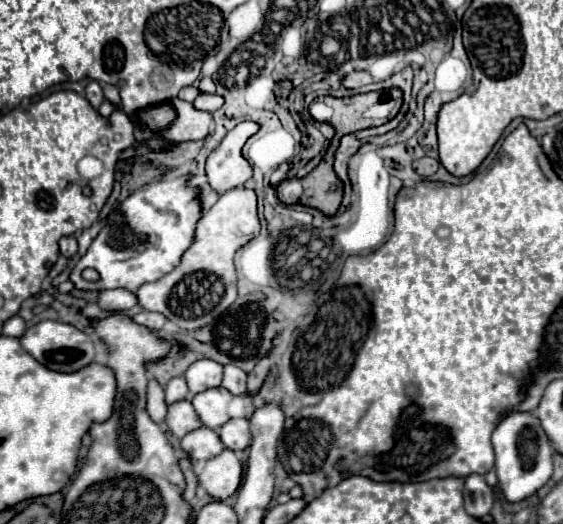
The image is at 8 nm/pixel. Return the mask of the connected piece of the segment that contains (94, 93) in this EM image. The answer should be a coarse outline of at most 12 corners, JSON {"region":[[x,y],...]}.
{"region":[[89,81],[85,97],[95,109],[103,103],[97,81]]}

